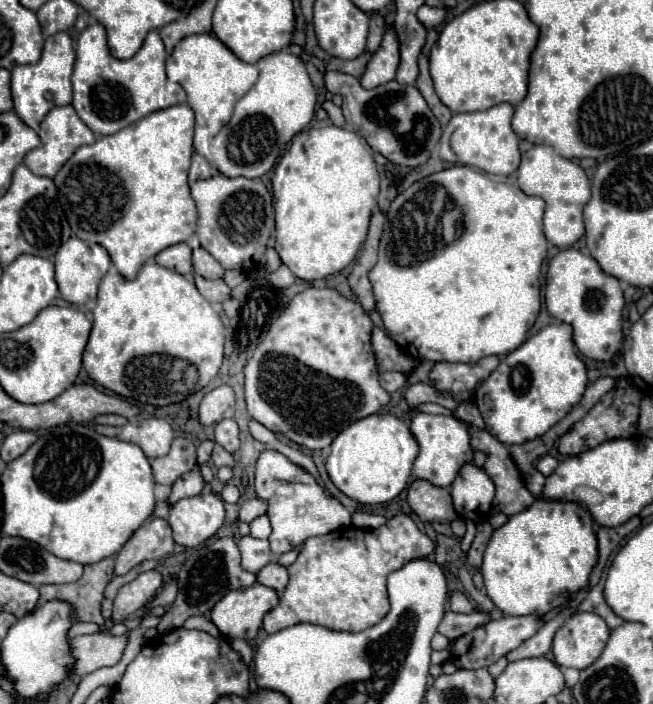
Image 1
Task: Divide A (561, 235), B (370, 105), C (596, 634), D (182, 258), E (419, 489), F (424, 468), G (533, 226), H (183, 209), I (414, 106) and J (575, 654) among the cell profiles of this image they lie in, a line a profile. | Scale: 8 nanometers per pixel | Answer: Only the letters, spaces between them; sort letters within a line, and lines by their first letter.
A
B I
C J
D
E
F
G
H

